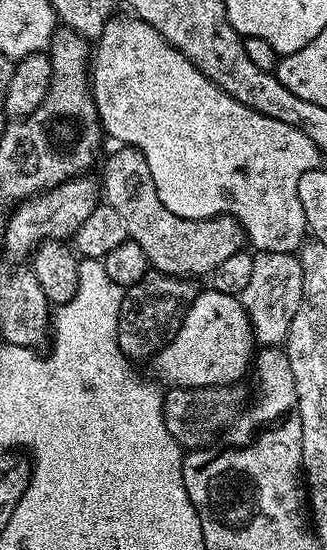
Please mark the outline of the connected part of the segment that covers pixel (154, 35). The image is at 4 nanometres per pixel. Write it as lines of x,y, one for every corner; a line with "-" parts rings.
111,18
102,34
99,35
97,40
99,48
96,51
94,48
93,51
93,74
90,76
91,92
97,105
99,124
103,126
106,138
108,140
120,139
118,141
120,144
136,147
143,154
145,161
149,164
149,174
153,177
157,197
161,197
161,205
165,205
169,213
186,219
211,219
215,215
232,215
233,218
239,220
248,236
255,235
258,231
267,231
268,237
271,238
272,248
290,248
292,246
290,227
293,197
297,193
297,179
301,177
303,171
309,170
309,148
311,147
309,137
305,137
301,129
293,129
293,125
285,125
285,121
273,121
273,117
265,117
265,113
257,113
257,109
249,109
241,105
241,101
229,97
229,93
213,85
213,81
209,81
209,77
201,73
201,69
192,65
174,45
165,41
165,37
161,37
161,33
157,33
157,29
150,27
144,19
119,18

